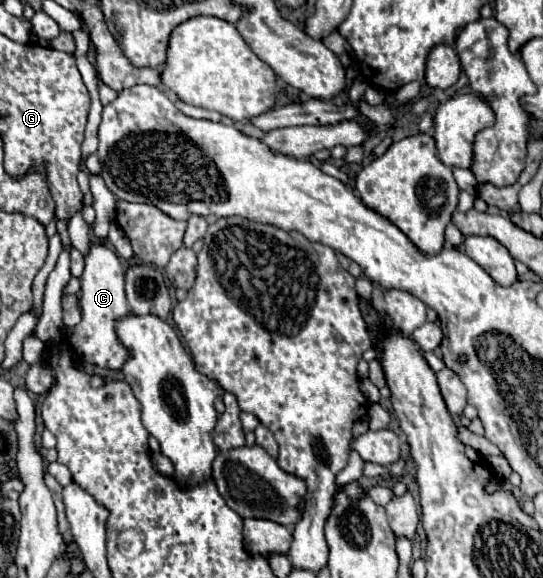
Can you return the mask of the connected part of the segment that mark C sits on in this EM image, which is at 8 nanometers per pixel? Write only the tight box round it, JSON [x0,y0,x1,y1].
[69,244,129,368]

